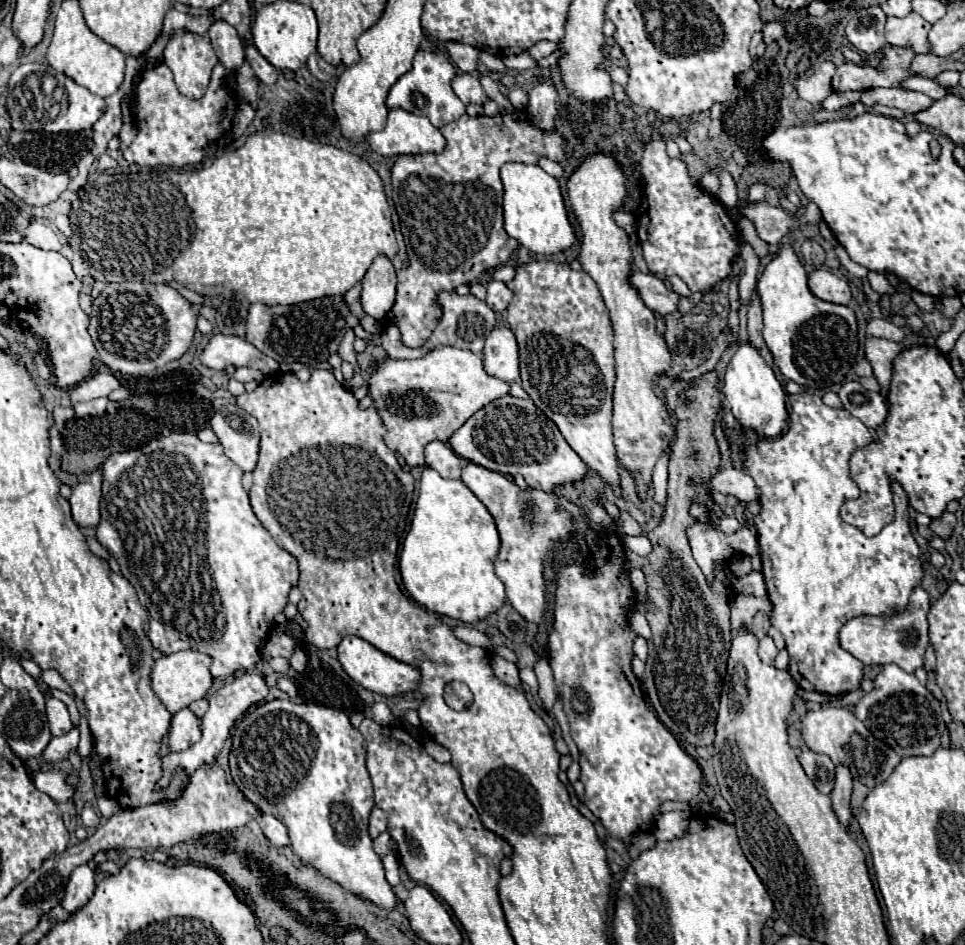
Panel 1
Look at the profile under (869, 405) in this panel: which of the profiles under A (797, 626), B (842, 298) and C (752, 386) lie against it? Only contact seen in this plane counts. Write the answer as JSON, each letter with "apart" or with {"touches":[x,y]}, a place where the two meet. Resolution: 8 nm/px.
{"A":{"touches":[858,418]},"B":"apart","C":"apart"}

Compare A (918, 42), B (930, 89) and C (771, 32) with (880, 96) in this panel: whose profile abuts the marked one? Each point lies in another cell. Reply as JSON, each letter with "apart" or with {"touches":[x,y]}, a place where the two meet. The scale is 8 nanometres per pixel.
{"A":"apart","B":{"touches":[919,92]},"C":"apart"}

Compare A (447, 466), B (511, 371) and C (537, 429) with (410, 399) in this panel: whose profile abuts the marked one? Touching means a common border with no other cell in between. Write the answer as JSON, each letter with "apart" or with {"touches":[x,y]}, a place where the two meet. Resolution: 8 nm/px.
{"A":{"touches":[427,444]},"B":{"touches":[491,374]},"C":{"touches":[475,412]}}

